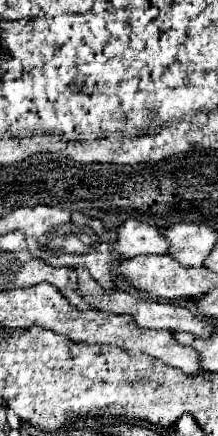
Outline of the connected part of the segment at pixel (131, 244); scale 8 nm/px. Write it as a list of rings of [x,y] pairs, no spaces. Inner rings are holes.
[[[129,219],[117,231],[115,251],[127,259],[137,255],[149,255],[149,253],[159,255],[169,251],[169,241],[167,237],[163,237],[161,227]]]

